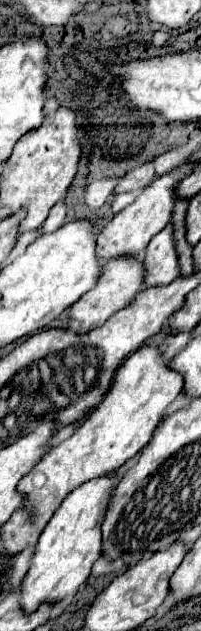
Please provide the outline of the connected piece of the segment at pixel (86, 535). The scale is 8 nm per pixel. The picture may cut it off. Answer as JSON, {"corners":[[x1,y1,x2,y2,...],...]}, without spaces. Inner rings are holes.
{"corners":[[121,470,109,478,85,482,85,486,73,490,73,494,69,494,69,498,65,498,65,502,57,508,35,546,29,564,31,568,21,582,19,608,25,614,35,612,45,602,57,604,67,596,73,596,87,580,93,562,101,556,101,514,105,512,105,502,109,502,109,490,113,490,119,480]]}

